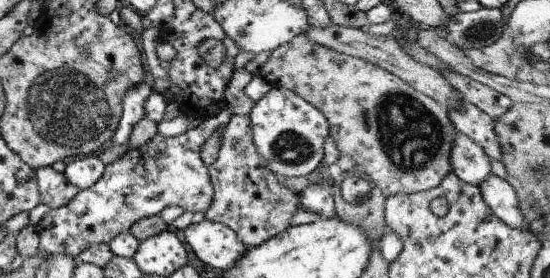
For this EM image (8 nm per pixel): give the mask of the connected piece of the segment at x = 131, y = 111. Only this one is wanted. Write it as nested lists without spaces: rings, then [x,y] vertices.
[[[141,82],[125,92],[122,98],[122,113],[109,143],[125,144],[128,142],[131,129],[144,116],[143,102],[151,91],[151,86]]]

